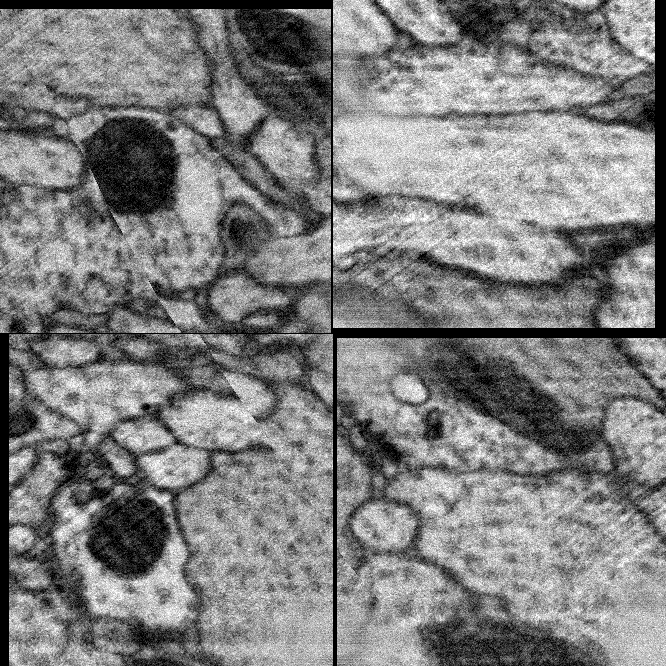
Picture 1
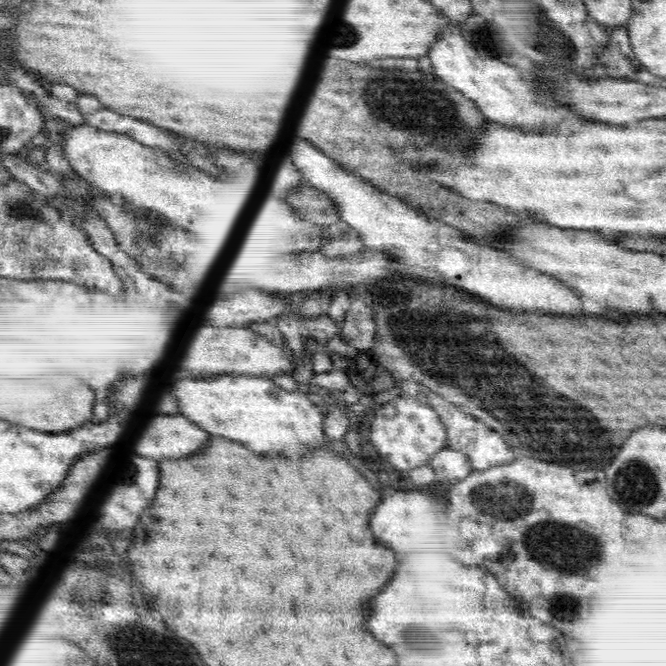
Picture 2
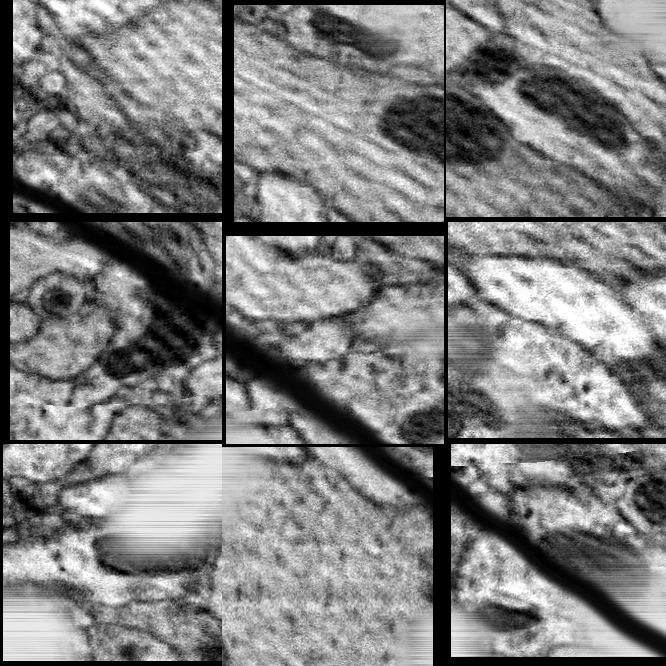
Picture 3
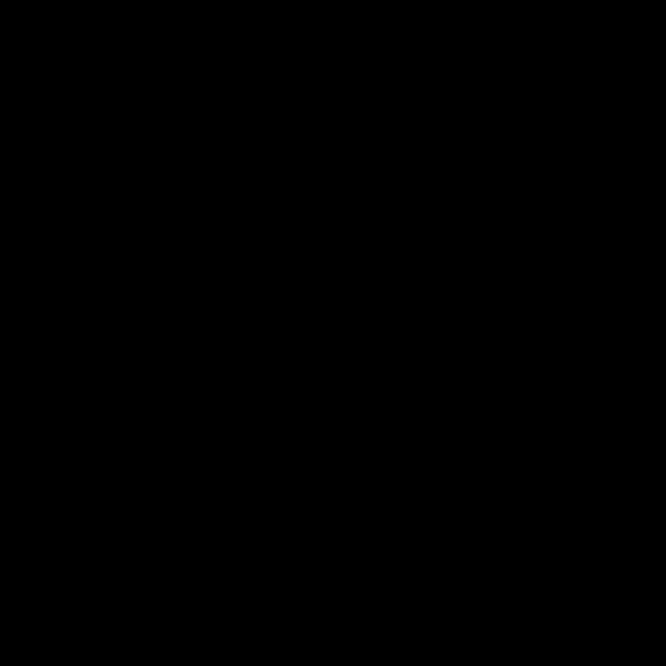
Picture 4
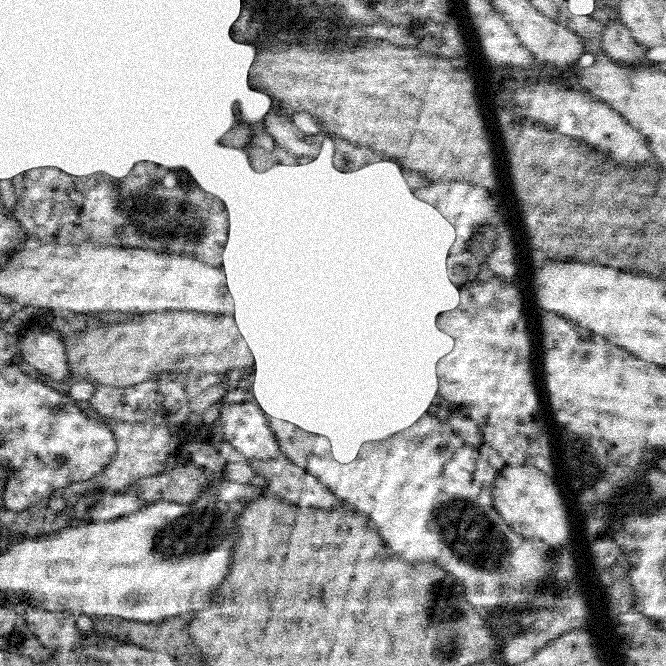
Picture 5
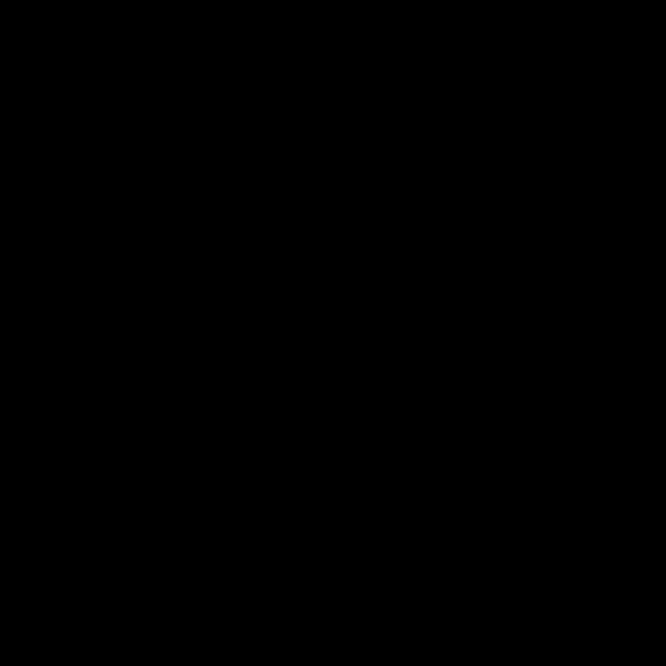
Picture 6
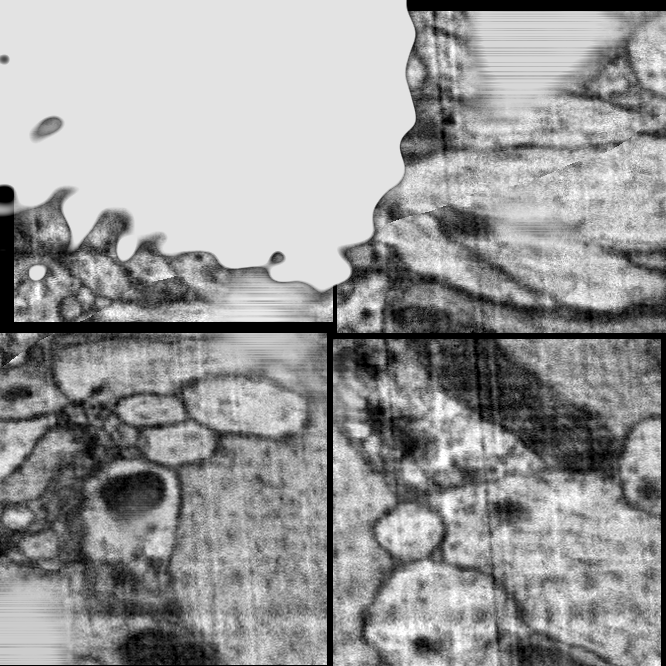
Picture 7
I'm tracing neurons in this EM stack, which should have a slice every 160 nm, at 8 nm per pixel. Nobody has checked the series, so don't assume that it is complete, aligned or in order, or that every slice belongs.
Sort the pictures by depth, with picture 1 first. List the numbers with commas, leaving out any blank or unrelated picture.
1, 7, 2, 3, 5

